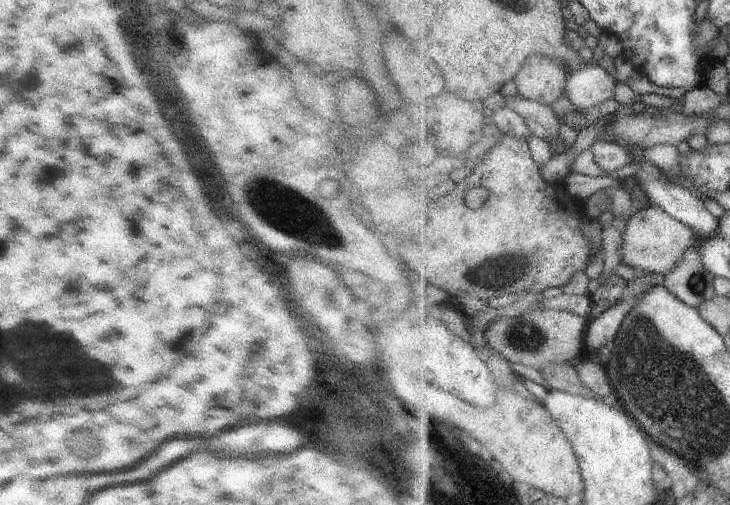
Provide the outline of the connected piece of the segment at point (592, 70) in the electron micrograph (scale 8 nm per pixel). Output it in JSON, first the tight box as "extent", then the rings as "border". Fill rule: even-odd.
{"extent":[567,64,618,109],"border":[[[597,64],[586,65],[570,73],[567,94],[573,104],[583,109],[598,106],[616,96],[618,80],[610,70]]]}

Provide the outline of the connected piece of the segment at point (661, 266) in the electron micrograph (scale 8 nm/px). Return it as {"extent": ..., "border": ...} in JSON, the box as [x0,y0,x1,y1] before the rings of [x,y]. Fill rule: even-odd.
{"extent":[620,205,700,277],"border":[[[656,205],[635,211],[622,238],[620,253],[624,262],[657,277],[666,276],[675,270],[688,252],[700,244],[700,237],[690,226]]]}

